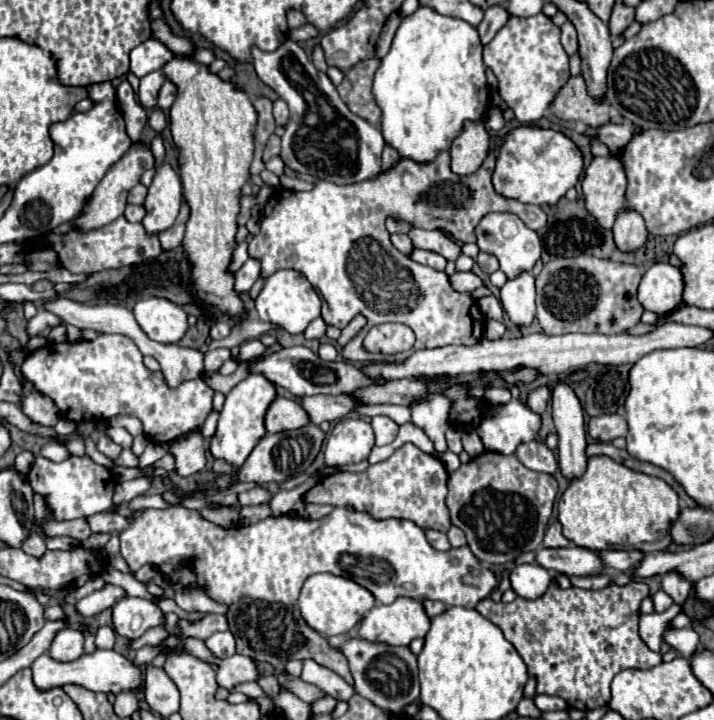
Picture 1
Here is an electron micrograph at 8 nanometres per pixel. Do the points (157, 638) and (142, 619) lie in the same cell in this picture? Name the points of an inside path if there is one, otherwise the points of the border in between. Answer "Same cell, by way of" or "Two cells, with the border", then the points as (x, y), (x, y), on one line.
Two cells, with the border (130, 640), (141, 638), (141, 636), (143, 636), (145, 632), (151, 630), (152, 628), (164, 627)

